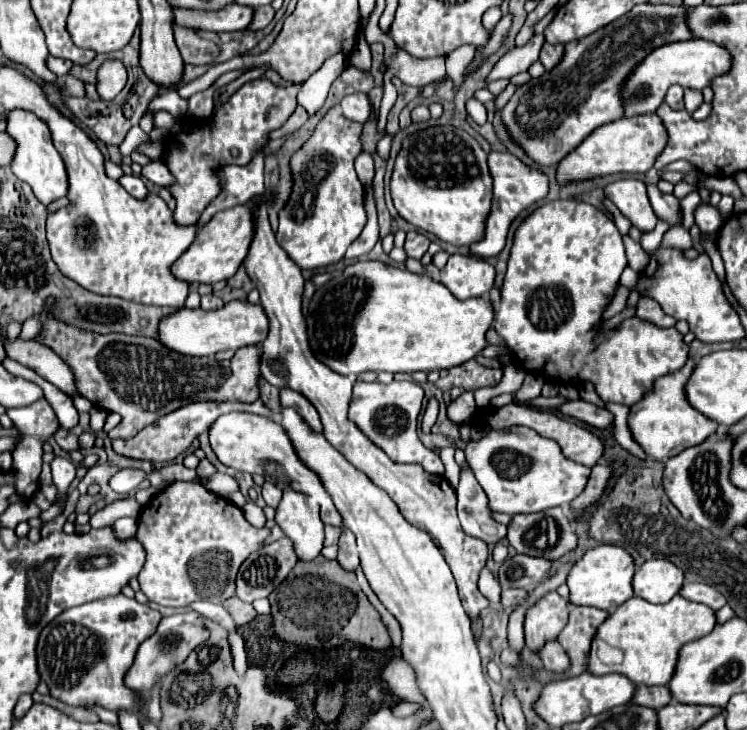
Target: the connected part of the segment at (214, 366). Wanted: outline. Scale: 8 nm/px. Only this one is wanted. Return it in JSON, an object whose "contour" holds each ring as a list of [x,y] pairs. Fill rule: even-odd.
{"contour":[[[55,298],[45,300],[45,338],[43,344],[53,348],[55,354],[71,368],[75,376],[75,386],[81,396],[93,402],[93,406],[105,412],[117,412],[121,416],[121,424],[109,432],[109,438],[131,438],[147,424],[153,424],[157,418],[175,412],[193,402],[255,402],[259,398],[257,378],[259,378],[259,346],[239,348],[233,360],[215,360],[215,356],[179,356],[155,338],[141,338],[141,336],[125,336],[125,334],[97,334],[97,332],[83,332],[71,324],[63,324],[51,310],[55,306]]]}

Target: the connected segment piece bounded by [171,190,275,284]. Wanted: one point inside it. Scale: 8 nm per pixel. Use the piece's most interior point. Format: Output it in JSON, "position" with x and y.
{"position":[221,246]}

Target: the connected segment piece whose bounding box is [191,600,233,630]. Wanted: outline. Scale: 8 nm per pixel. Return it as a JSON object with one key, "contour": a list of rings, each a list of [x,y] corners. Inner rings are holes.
{"contour":[[[197,600],[197,602],[191,604],[191,608],[193,608],[195,612],[199,612],[199,614],[203,614],[205,618],[209,618],[209,620],[213,620],[213,622],[217,622],[217,624],[229,628],[229,630],[233,628],[233,618],[231,618],[231,614],[229,614],[223,606],[219,606],[219,604],[213,604],[213,602],[208,600]]]}

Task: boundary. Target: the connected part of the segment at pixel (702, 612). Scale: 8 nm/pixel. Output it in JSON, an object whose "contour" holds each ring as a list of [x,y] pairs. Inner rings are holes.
{"contour":[[[681,594],[673,596],[667,604],[651,604],[643,598],[633,596],[627,602],[623,602],[615,612],[611,612],[611,616],[599,626],[597,636],[594,636],[591,643],[589,672],[619,672],[637,686],[667,685],[675,672],[679,650],[687,642],[709,634],[715,628],[715,624],[717,618],[713,608],[707,608],[699,602],[691,602]],[[599,642],[607,642],[607,650],[598,650]]]}

